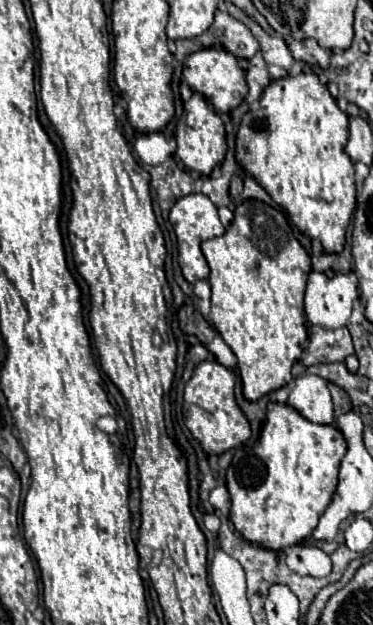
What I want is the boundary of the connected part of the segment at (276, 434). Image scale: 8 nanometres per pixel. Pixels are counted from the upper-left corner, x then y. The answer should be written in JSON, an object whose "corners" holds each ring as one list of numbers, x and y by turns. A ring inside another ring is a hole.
{"corners":[[270,402,268,404,268,414,266,414,266,422,264,422,264,428,262,428,262,434,258,438,258,442,254,446,250,446,250,452,254,458,232,458,232,464,226,472,226,486,230,490,230,496,232,496,232,508,230,508,230,520,234,522,236,530,242,532,242,536,248,540,248,542,258,542,262,544,264,548,270,548,270,550,284,550,286,546,292,546,292,544,298,544,302,540,306,540,314,528,318,526,318,520,320,516,324,514,324,510,330,506,332,498,334,498,334,490,338,486,338,466,346,454,346,438,342,436,342,432,332,426,332,424,314,424,310,420,306,420,304,416,300,416,300,412,296,412,294,408,290,408,288,404,278,404,278,402]]}

